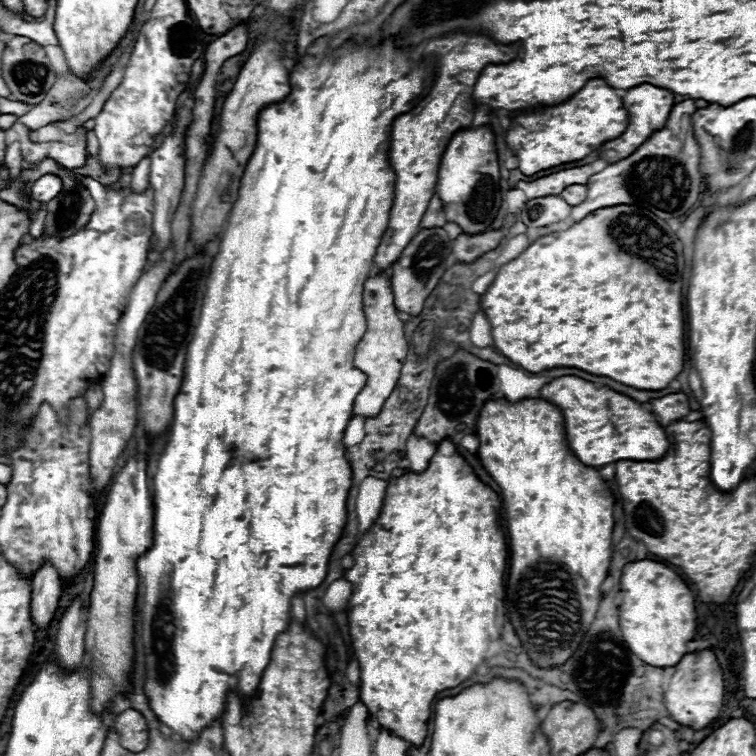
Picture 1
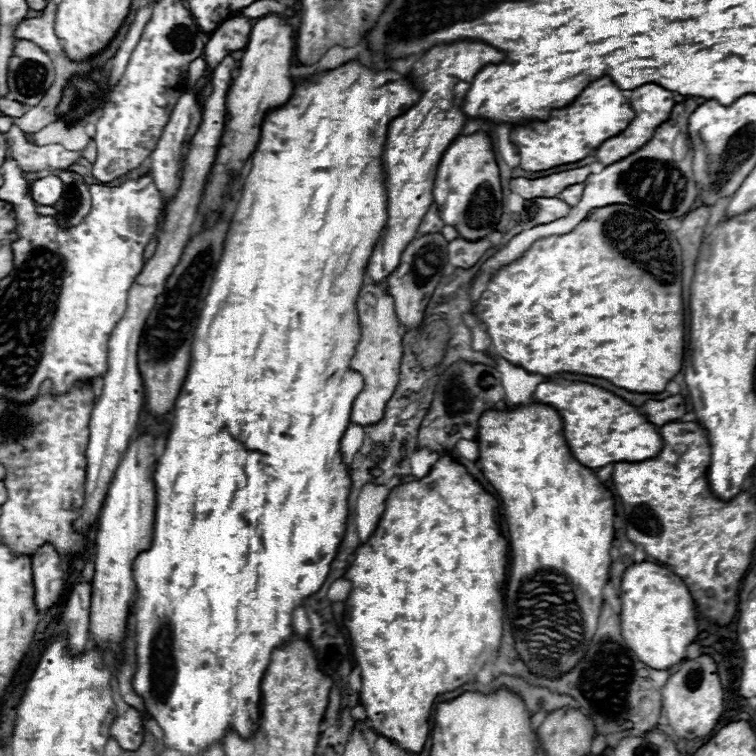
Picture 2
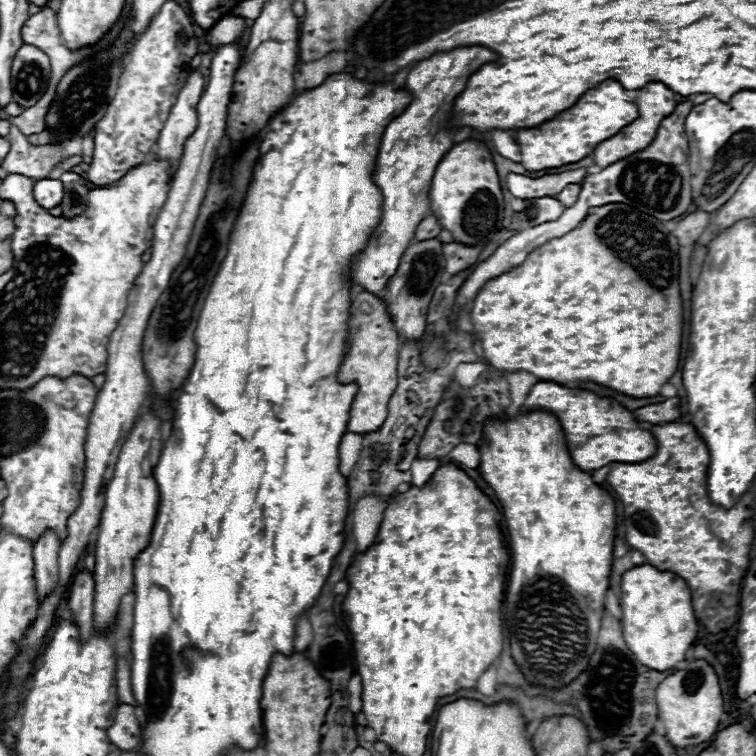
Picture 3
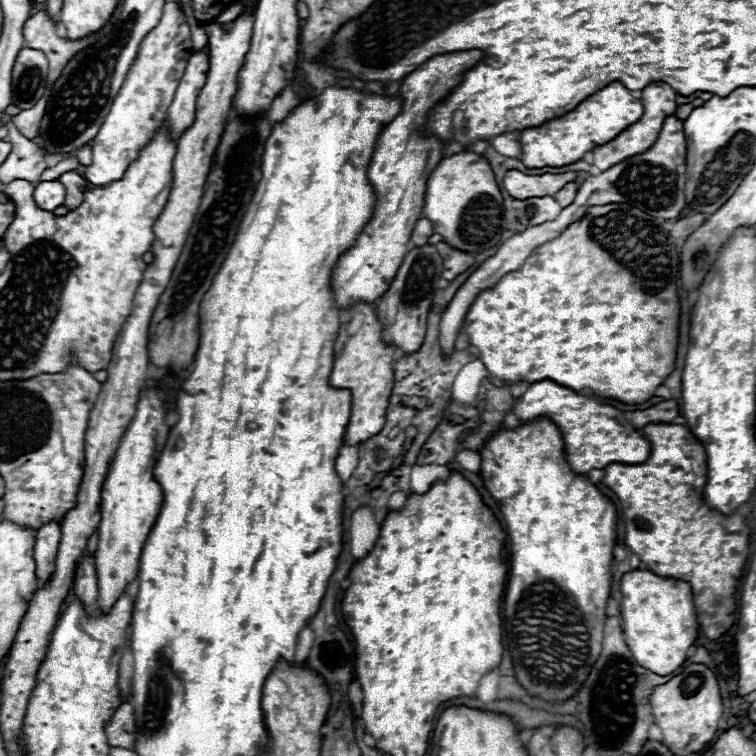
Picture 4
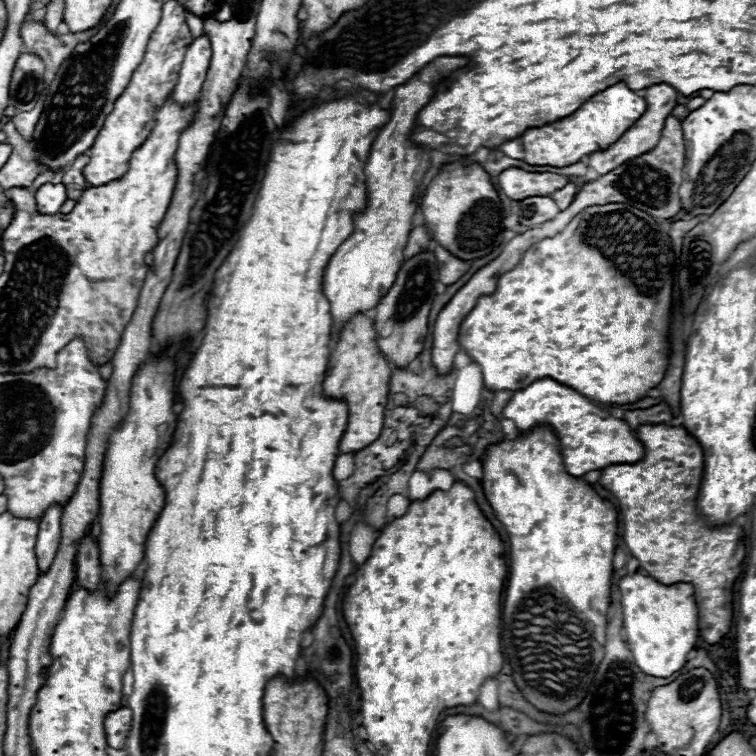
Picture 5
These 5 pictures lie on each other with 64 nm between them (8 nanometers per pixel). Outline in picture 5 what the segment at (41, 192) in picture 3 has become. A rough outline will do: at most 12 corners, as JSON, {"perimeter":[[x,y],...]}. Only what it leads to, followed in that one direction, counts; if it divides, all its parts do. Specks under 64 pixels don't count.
{"perimeter":[[64,184],[36,190],[38,212],[52,216],[66,202]]}

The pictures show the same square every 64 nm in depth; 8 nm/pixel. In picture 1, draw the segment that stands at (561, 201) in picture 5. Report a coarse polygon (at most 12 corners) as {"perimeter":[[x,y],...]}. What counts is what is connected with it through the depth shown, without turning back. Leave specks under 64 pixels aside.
{"perimeter":[[584,184],[568,186],[558,196],[564,196],[568,204],[576,206],[586,196]]}

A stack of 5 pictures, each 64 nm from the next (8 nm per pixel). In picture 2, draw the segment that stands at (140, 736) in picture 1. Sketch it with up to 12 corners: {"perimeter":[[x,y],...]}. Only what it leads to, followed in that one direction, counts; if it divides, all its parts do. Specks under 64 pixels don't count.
{"perimeter":[[128,708],[110,726],[110,734],[124,750],[144,742],[138,710]]}

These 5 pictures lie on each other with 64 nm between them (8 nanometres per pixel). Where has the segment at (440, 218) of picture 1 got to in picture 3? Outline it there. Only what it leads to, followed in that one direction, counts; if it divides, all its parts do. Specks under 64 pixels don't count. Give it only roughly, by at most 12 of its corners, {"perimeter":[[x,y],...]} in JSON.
{"perimeter":[[426,216],[418,226],[414,240],[438,236],[440,224],[434,216]]}

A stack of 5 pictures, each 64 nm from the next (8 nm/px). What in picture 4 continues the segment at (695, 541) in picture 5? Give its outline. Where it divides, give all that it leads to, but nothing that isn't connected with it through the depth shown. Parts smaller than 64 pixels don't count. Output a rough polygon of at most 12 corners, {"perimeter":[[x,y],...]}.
{"perimeter":[[648,424],[650,456],[608,464],[624,544],[692,586],[700,630],[736,620],[740,514],[702,502],[704,446]]}

